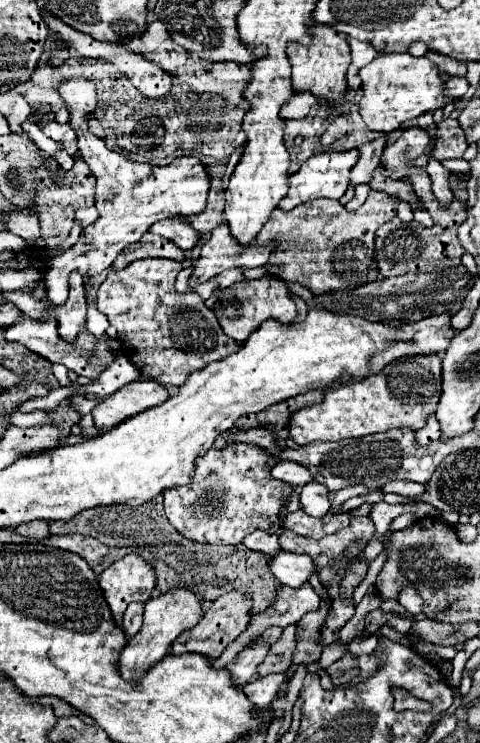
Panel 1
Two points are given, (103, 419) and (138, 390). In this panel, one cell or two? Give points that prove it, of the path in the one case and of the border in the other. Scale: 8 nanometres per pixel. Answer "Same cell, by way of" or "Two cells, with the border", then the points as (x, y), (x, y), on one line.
Same cell, by way of (119, 406)

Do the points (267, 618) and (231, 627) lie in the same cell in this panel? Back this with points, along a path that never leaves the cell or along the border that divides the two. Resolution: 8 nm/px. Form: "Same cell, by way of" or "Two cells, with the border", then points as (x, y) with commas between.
Two cells, with the border (210, 660), (218, 659), (223, 654), (223, 651), (248, 629), (248, 626), (251, 624), (251, 617)

